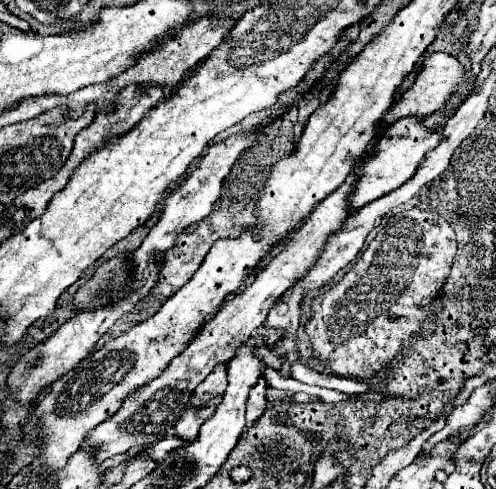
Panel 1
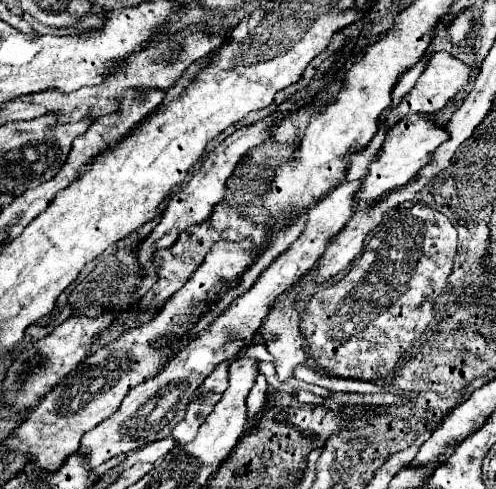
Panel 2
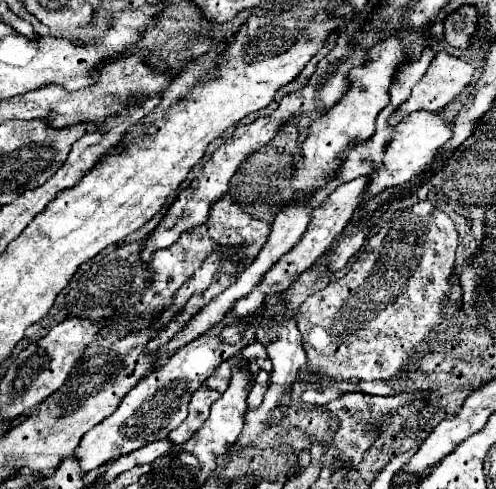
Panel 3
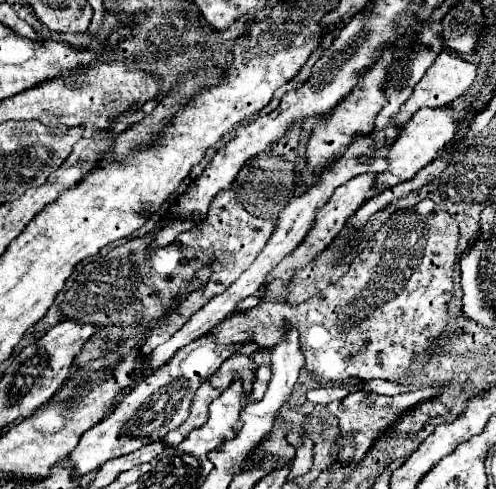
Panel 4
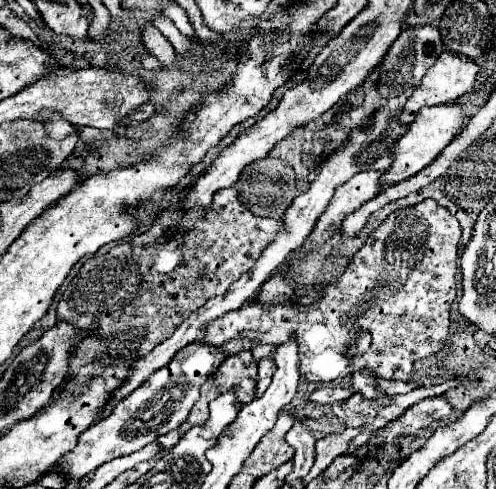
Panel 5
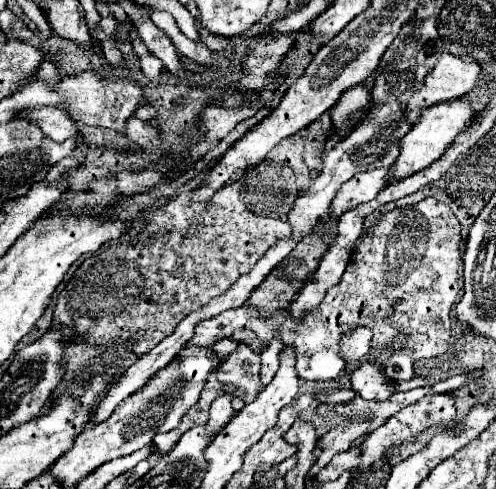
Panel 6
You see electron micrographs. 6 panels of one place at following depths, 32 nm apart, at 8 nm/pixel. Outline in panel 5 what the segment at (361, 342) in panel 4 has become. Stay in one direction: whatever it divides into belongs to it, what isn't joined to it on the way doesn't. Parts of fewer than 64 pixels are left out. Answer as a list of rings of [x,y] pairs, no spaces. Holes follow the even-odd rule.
[[[422,200],[416,206],[400,208],[392,212],[374,234],[370,234],[364,246],[354,254],[348,270],[322,294],[306,306],[290,306],[290,304],[254,304],[248,308],[240,308],[236,312],[228,312],[216,320],[216,324],[208,324],[208,332],[204,332],[202,340],[210,344],[222,346],[236,338],[252,338],[262,344],[282,344],[288,340],[292,332],[296,332],[296,342],[300,348],[300,372],[310,382],[334,382],[356,372],[370,372],[376,378],[384,380],[408,380],[412,364],[420,358],[436,354],[444,344],[444,334],[450,324],[448,312],[450,304],[456,298],[456,272],[458,272],[458,240],[460,226],[458,220],[434,200]],[[358,332],[370,332],[372,344],[370,350],[348,358],[346,350],[350,342],[358,338]]]

